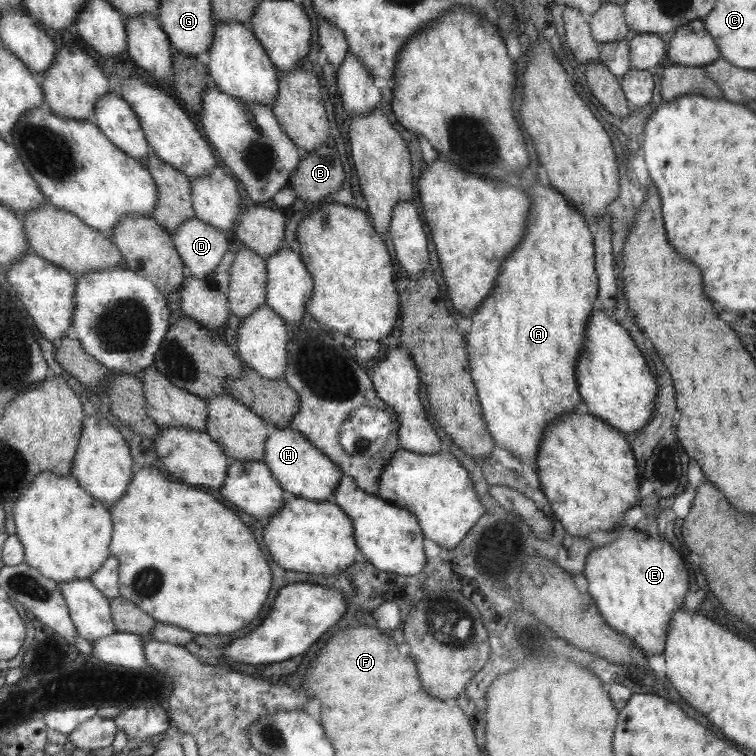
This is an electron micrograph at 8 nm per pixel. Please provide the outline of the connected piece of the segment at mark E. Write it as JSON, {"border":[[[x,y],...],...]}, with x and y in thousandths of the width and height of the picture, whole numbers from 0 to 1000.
{"border":[[[819,698],[816,710],[804,720],[782,722],[775,733],[770,761],[778,770],[776,784],[788,798],[790,807],[807,829],[835,845],[853,869],[877,864],[884,844],[885,821],[896,806],[901,806],[903,786],[909,780],[909,754],[903,741],[882,716],[858,710],[856,705],[840,700]]]}

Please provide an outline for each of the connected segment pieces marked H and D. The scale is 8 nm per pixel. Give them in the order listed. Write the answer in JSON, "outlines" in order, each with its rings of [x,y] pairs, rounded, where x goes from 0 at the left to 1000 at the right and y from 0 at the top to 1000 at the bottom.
{"outlines":[[[[357,565],[347,608],[376,651],[411,663],[438,661],[454,624],[426,597],[419,595],[398,573],[386,567]]],[[[259,286],[242,292],[226,315],[251,366],[272,372],[279,372],[292,340],[307,327],[300,311]]]]}

